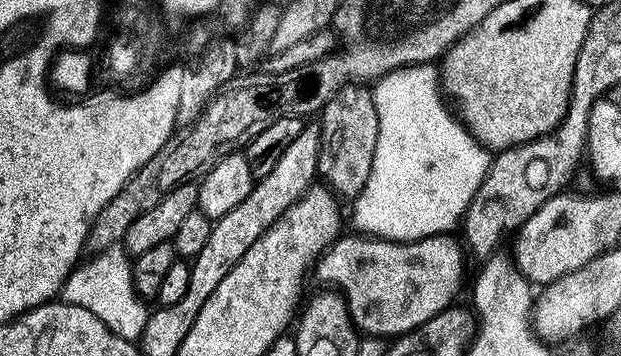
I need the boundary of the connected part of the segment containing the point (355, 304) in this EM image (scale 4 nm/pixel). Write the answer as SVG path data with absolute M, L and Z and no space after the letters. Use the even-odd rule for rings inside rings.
M436 233L418 241L386 241L368 235L341 235L315 262L315 273L322 286L332 287L344 297L349 317L362 334L370 338L396 339L427 323L454 304L465 277L466 250L449 233Z

